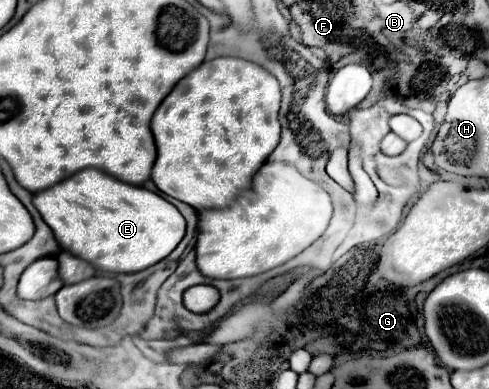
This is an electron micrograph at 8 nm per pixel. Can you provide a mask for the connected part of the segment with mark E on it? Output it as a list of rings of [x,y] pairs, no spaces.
[[[83,169],[71,175],[69,179],[59,181],[47,191],[33,195],[33,205],[41,213],[43,221],[53,229],[61,249],[71,251],[73,255],[87,259],[101,273],[137,273],[143,271],[161,259],[165,259],[185,235],[185,219],[175,205],[165,201],[161,195],[147,191],[145,187],[127,185],[111,175],[105,175],[99,169]]]

